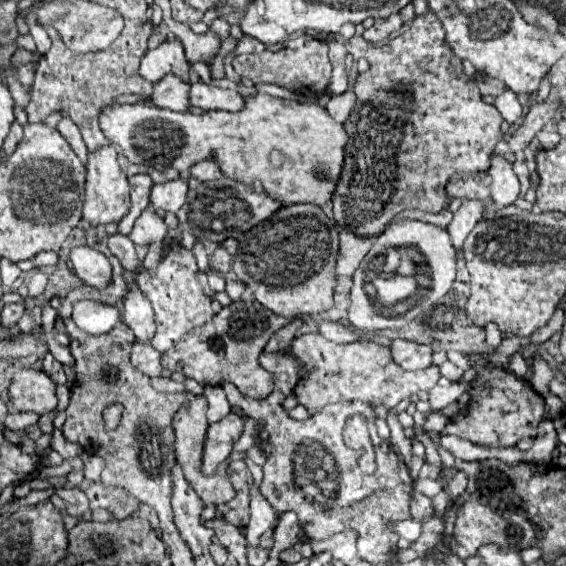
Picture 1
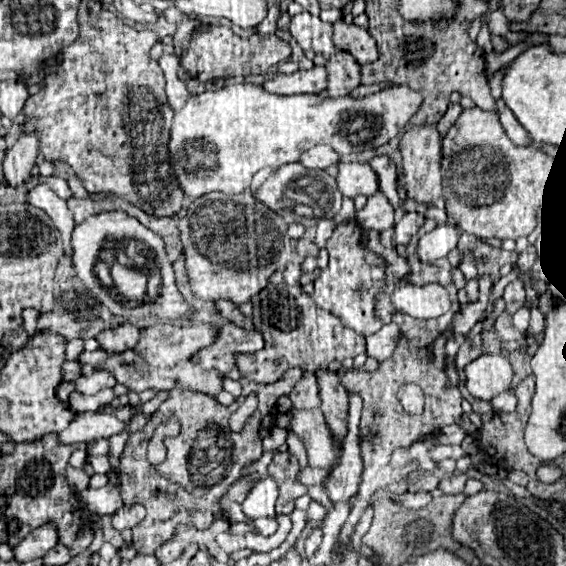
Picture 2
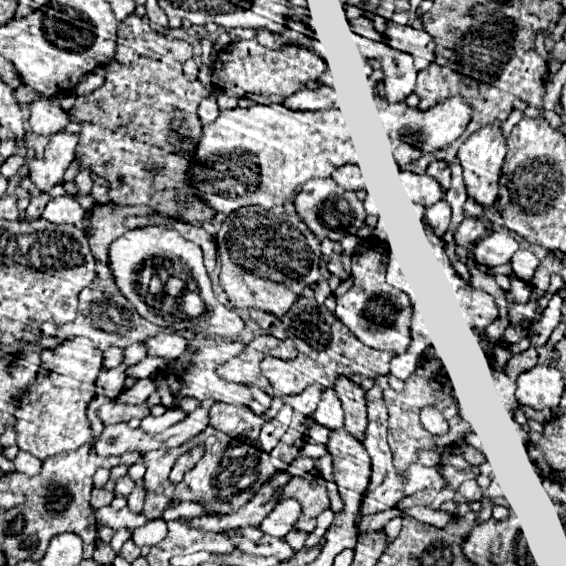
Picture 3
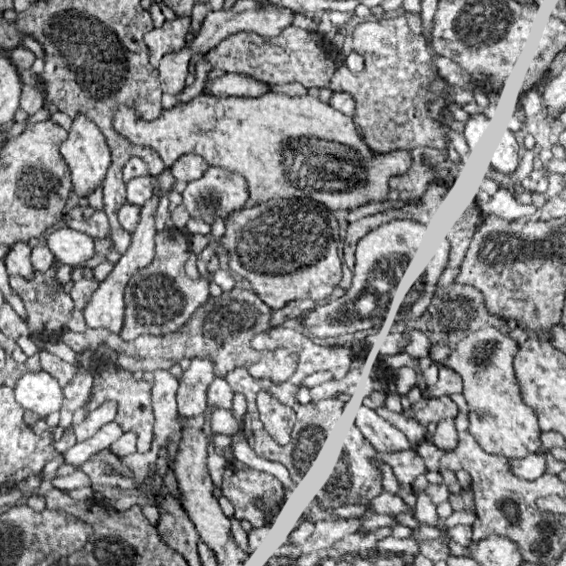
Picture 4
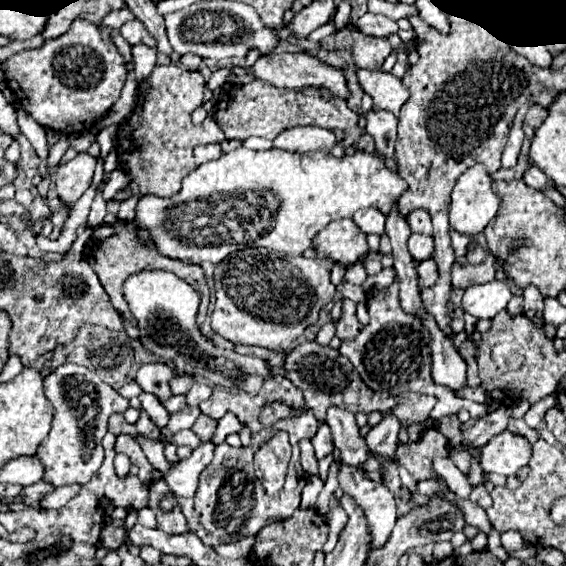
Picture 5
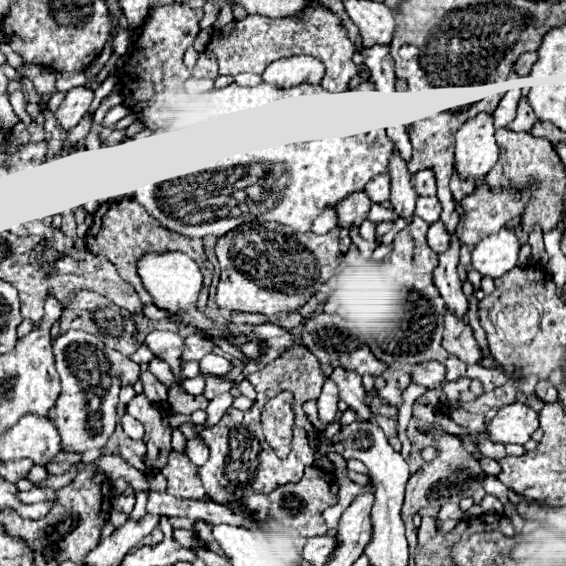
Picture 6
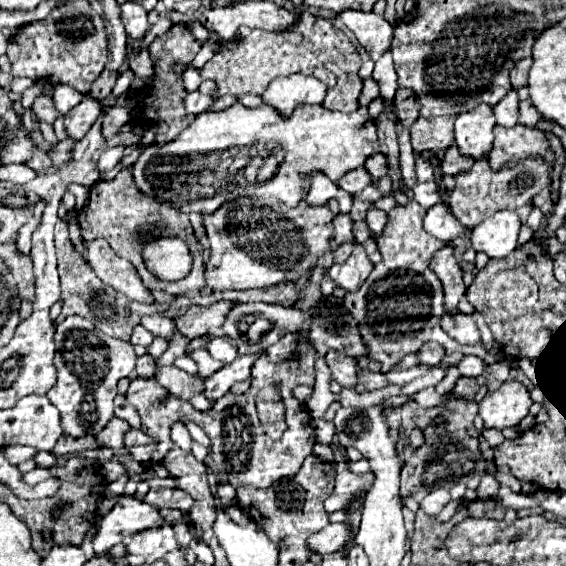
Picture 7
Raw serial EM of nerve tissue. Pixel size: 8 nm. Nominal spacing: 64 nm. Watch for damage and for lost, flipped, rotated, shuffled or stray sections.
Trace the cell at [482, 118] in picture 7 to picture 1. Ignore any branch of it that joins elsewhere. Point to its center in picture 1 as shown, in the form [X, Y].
[106, 196]

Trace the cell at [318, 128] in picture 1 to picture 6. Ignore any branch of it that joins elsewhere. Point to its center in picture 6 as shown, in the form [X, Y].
[318, 169]

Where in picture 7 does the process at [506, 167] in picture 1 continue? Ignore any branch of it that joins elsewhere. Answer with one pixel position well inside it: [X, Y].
[78, 122]

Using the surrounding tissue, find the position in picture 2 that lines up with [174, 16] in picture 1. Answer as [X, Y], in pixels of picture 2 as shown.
[346, 2]

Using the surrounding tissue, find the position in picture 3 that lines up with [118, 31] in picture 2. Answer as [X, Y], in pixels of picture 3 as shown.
[154, 46]

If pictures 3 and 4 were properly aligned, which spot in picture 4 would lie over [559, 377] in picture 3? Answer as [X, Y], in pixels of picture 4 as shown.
[15, 379]

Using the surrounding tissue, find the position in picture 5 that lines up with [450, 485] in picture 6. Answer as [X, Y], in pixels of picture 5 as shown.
[438, 522]

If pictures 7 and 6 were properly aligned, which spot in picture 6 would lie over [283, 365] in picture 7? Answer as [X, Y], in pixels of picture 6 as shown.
[286, 379]

